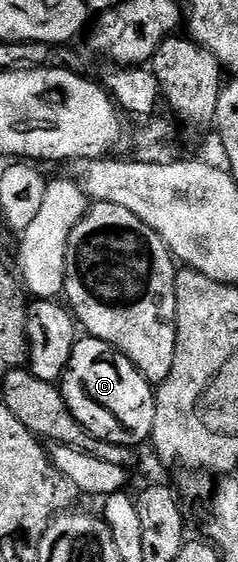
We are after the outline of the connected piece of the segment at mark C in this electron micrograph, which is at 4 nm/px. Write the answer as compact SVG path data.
M83 335L74 344L72 358L68 362L65 374L60 381L62 397L68 402L68 410L96 438L104 442L119 444L125 448L137 449L138 444L142 444L151 439L154 434L154 397L155 389L149 380L144 378L142 371L137 368L129 358L111 346L108 342L97 340L95 336Z

